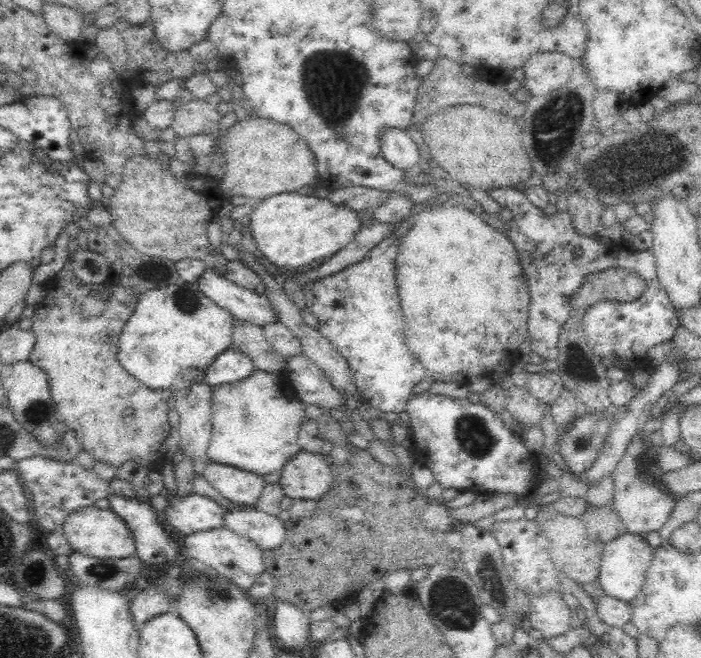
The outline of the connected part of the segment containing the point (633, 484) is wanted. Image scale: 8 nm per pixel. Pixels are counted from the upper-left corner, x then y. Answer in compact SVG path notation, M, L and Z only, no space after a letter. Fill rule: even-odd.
M638 434L629 444L623 460L616 466L615 472L612 474L615 489L612 509L622 519L627 532L634 534L660 532L679 499L677 496L656 488L652 483L636 474L637 461L645 450L644 443L646 443L646 439Z

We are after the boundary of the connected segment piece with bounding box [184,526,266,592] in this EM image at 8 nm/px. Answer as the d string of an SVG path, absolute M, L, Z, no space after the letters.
M224 526L186 535L184 546L186 546L186 554L191 560L217 575L232 580L245 592L266 571L264 550L251 540Z

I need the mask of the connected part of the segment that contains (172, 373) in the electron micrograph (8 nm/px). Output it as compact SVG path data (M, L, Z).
M182 279L170 286L151 288L138 297L133 315L119 334L117 356L122 368L126 368L126 372L130 372L134 378L142 380L148 388L177 391L204 382L206 369L221 352L232 347L234 317L200 292L196 282L184 282Z

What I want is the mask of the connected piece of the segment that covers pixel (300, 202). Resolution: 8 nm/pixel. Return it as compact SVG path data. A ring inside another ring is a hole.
M282 192L256 202L246 222L253 241L268 264L272 264L272 269L289 270L332 256L352 242L362 228L358 212L334 204L328 197L317 198L296 192Z

